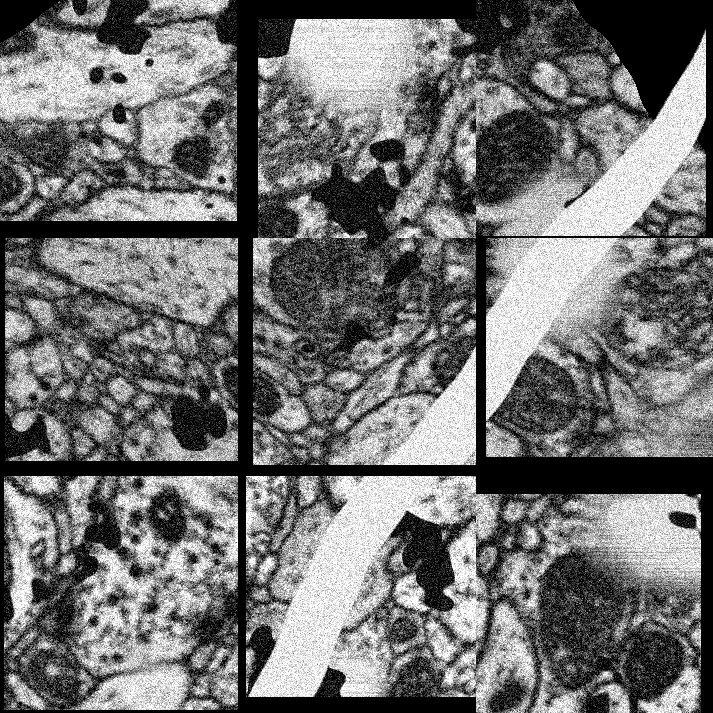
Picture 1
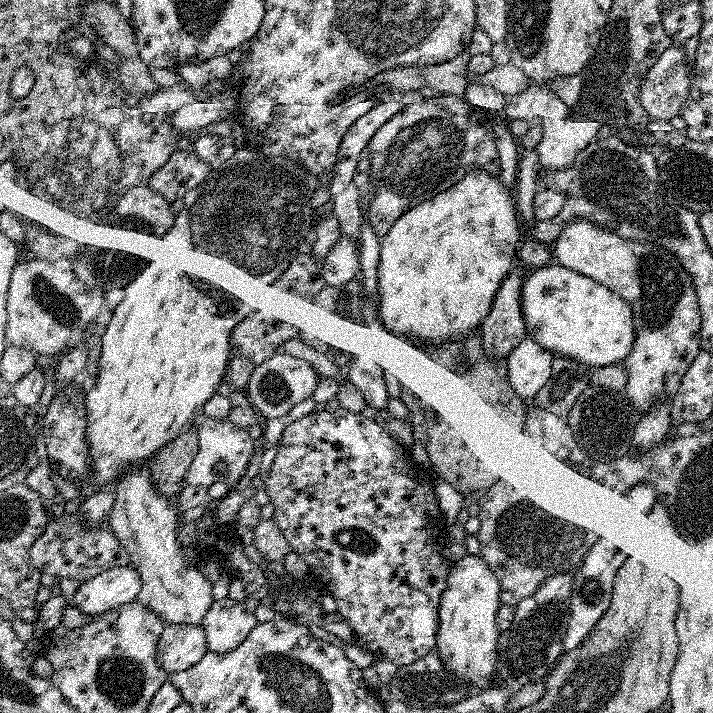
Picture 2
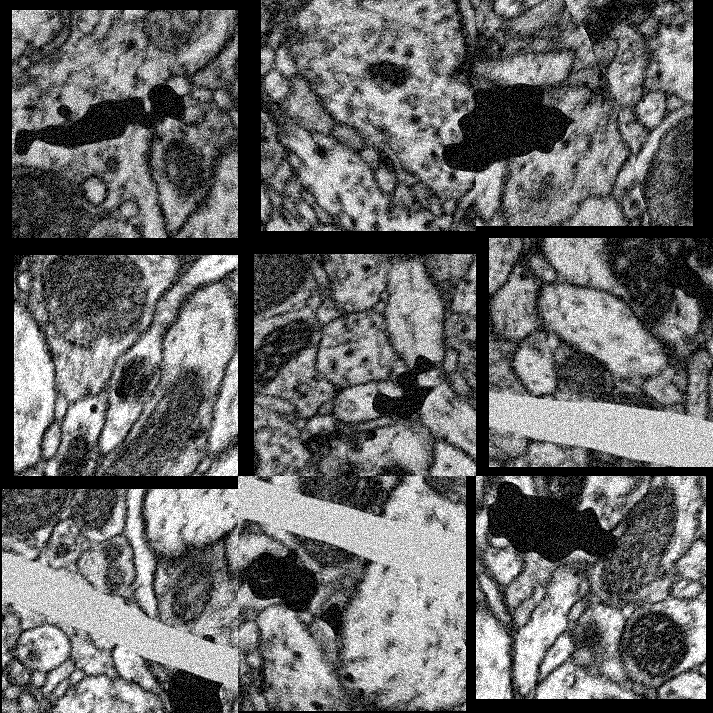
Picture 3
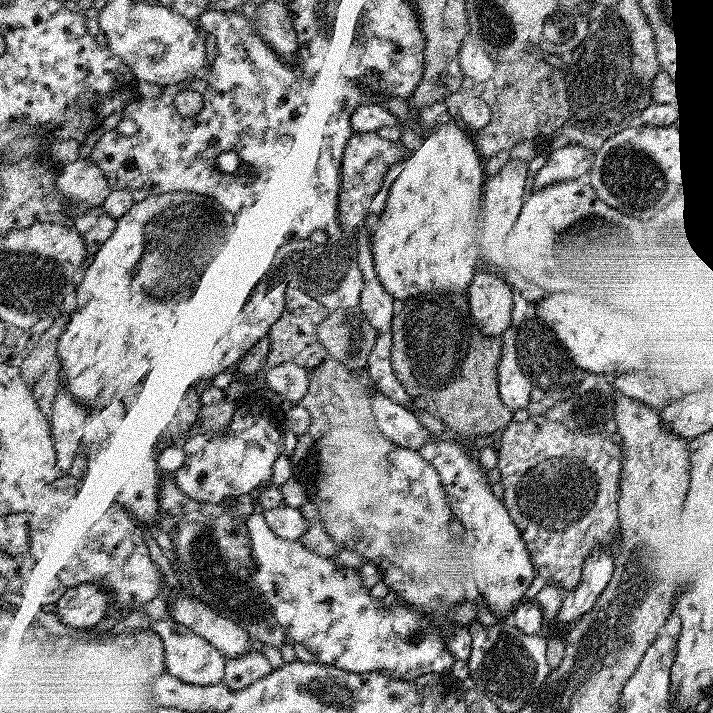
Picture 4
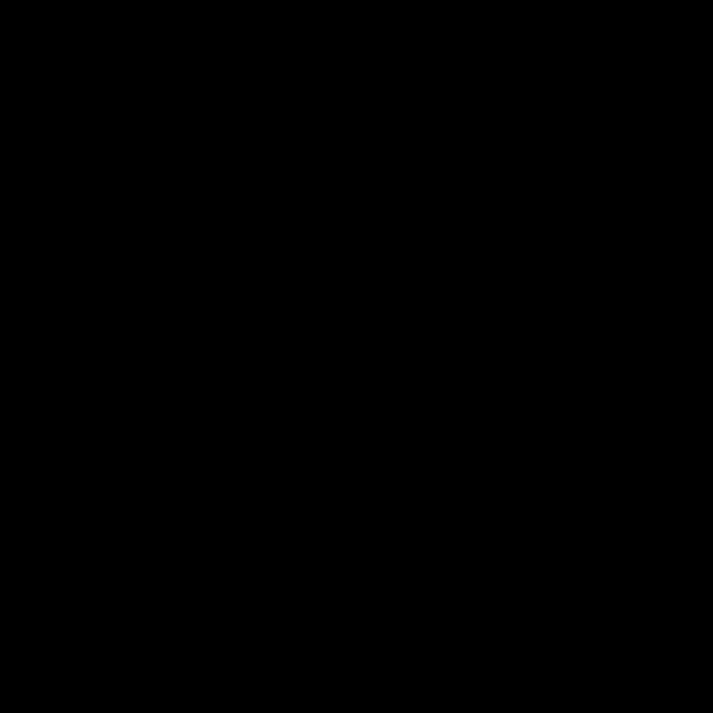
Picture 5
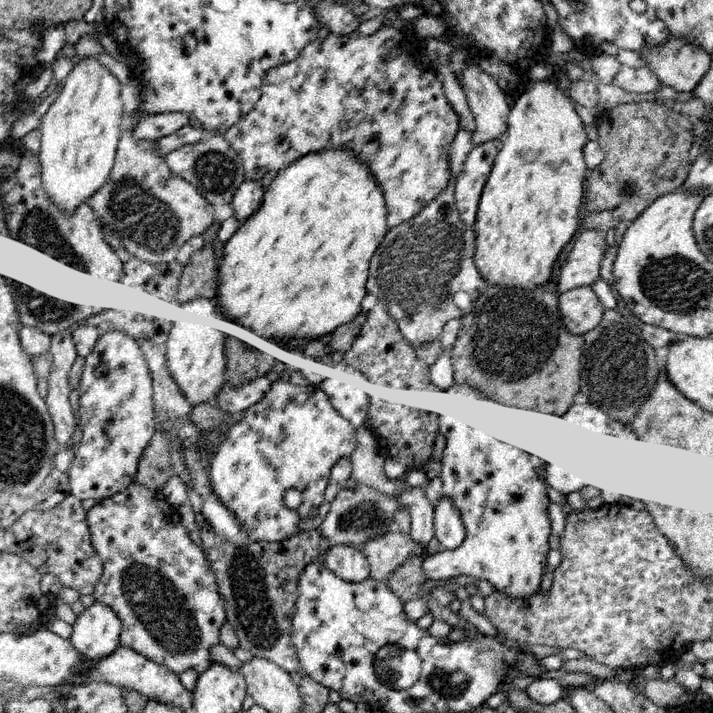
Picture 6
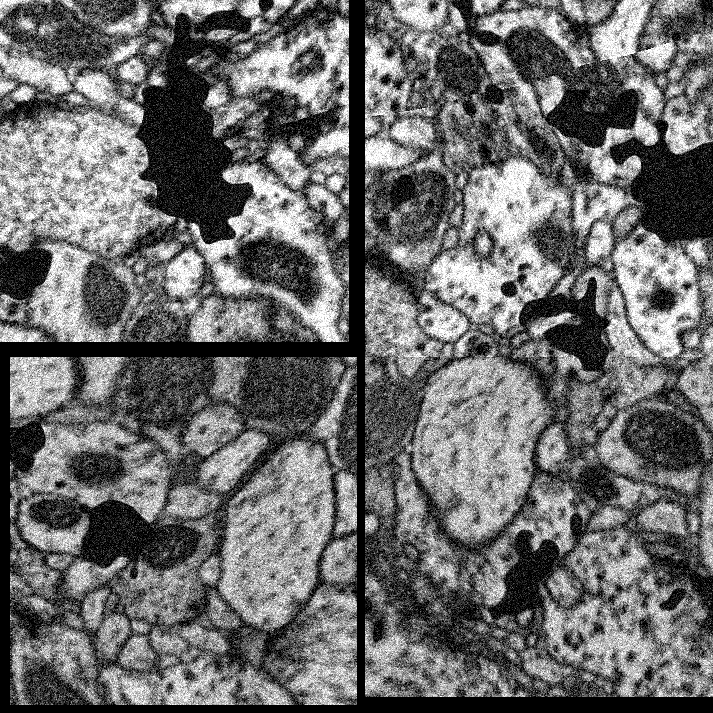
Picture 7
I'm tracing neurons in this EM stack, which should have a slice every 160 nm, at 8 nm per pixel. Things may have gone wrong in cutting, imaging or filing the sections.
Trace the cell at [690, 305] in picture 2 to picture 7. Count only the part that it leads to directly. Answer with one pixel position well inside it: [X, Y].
[88, 464]

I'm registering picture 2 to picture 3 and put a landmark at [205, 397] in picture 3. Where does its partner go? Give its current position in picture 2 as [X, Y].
[661, 626]

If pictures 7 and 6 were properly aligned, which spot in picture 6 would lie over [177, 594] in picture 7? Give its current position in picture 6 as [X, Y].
[631, 135]

